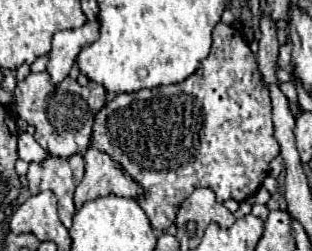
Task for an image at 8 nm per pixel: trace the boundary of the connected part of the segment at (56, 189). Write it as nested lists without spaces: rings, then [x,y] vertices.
[[[82,154],[70,156],[70,160],[58,160],[48,156],[44,162],[30,162],[26,174],[30,194],[40,194],[46,188],[52,190],[58,198],[58,214],[66,228],[72,226],[76,214],[74,208],[74,190],[84,176],[84,158]]]

